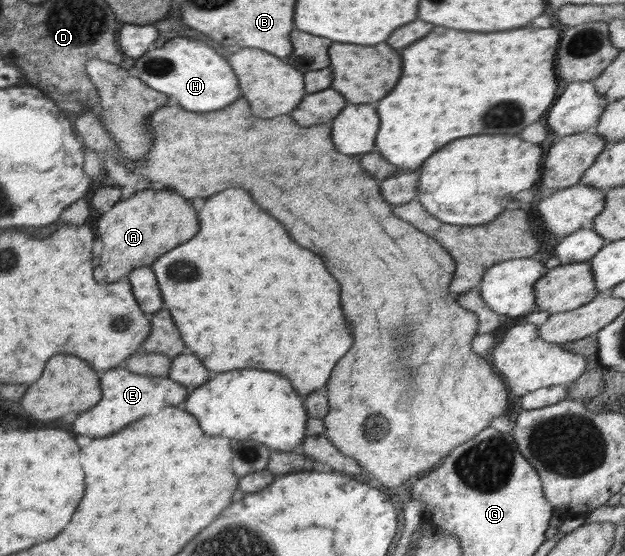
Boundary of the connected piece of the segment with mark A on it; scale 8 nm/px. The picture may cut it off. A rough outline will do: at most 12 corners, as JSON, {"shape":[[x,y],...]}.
{"shape":[[155,186],[97,225],[108,283],[200,229],[188,199]]}

